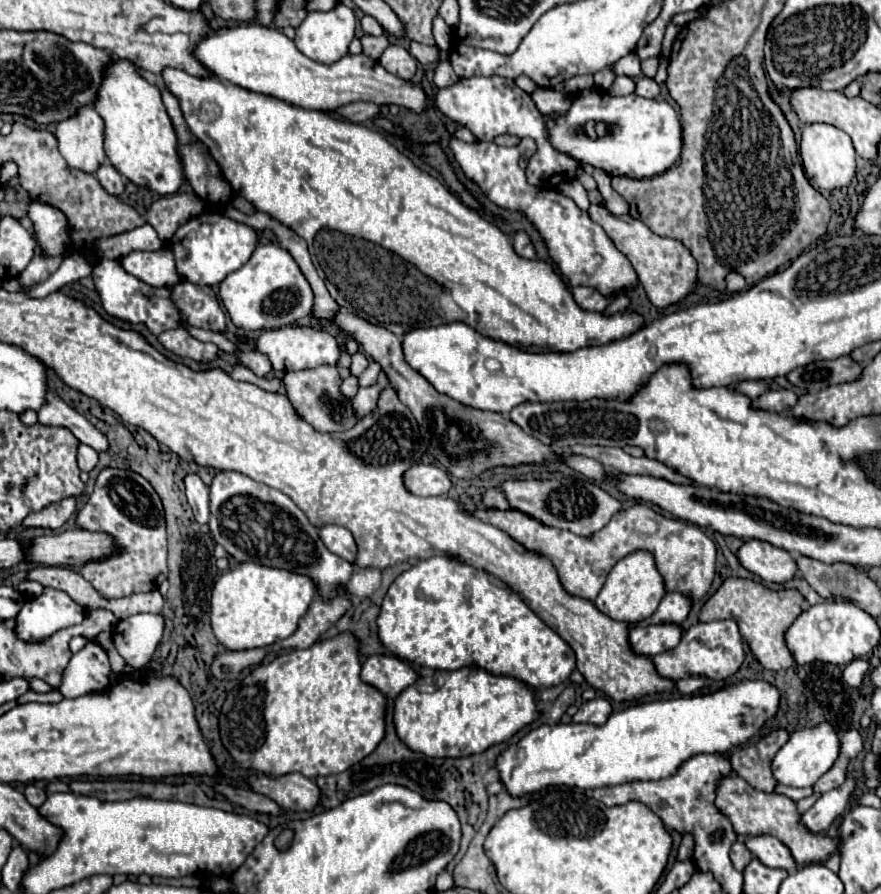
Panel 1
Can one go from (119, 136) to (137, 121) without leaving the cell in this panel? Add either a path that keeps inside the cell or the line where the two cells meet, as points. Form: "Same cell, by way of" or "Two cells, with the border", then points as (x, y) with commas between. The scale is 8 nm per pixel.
Same cell, by way of (128, 130)

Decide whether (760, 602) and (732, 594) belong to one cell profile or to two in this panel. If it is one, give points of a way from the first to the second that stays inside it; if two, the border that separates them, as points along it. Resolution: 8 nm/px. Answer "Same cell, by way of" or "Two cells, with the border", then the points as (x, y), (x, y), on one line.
Same cell, by way of (746, 594)

